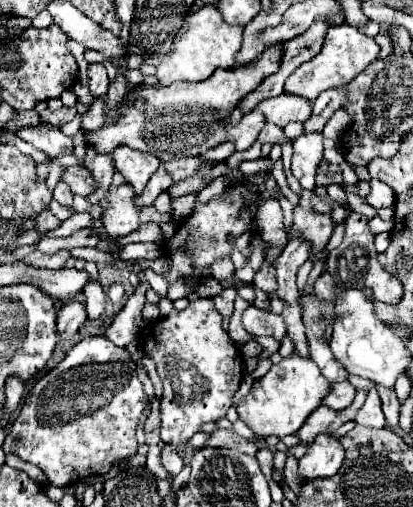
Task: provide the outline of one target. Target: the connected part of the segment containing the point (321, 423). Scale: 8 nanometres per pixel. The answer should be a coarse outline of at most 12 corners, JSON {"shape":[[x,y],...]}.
{"shape":[[357,390],[345,410],[319,406],[297,432],[301,442],[313,442],[321,432],[335,432],[355,418],[368,392]]}

